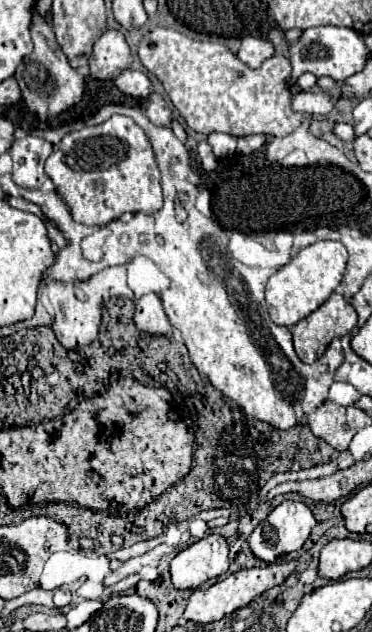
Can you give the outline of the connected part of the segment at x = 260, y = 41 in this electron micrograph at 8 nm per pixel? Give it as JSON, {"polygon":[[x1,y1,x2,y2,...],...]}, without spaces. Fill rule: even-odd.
{"polygon":[[246,36,242,38,242,46,238,50,238,58,250,66,250,68,260,68,264,60,274,56,274,48,268,40,264,38,254,38,254,36]]}

